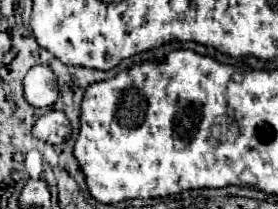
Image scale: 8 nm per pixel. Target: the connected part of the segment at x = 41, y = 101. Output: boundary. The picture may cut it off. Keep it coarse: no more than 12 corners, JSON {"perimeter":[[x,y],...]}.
{"perimeter":[[46,66],[24,78],[24,98],[48,108],[58,98],[58,80]]}

